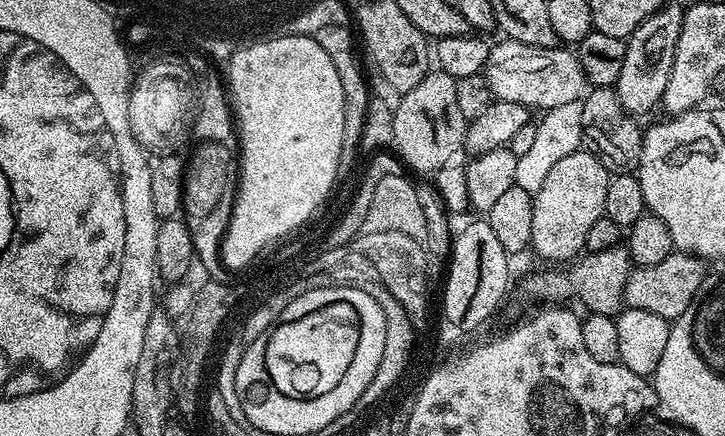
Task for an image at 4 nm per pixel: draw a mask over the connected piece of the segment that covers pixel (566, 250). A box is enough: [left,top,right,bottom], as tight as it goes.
[532,150,610,260]

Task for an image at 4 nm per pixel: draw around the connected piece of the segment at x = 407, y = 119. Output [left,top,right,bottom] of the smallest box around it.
[393,70,466,173]

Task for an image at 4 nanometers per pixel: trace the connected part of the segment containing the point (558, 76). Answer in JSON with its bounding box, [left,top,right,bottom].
[482,38,585,110]

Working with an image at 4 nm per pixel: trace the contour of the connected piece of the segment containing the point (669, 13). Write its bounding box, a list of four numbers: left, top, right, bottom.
[614,3,685,118]

